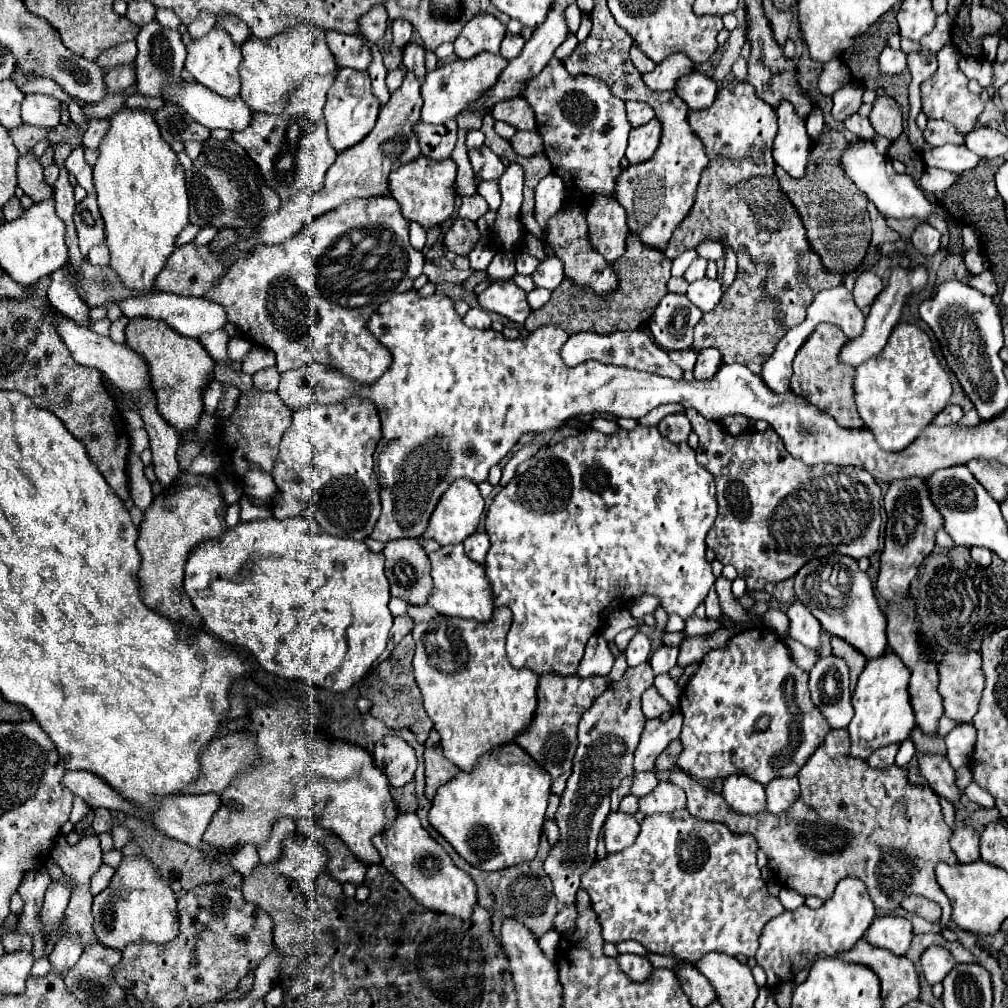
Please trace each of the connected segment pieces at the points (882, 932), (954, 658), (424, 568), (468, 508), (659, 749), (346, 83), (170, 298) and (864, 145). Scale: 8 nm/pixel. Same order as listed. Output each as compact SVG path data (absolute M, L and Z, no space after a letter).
M878 916L866 932L866 940L876 946L902 956L912 940L912 924L906 918Z
M946 652L946 656L940 662L940 688L938 688L944 700L946 716L956 720L958 724L972 722L972 718L978 712L982 690L984 690L984 674L982 674L980 654L978 652L966 652L966 654Z
M412 538L392 540L386 544L382 554L386 558L386 578L390 582L390 594L406 600L408 604L426 604L426 598L432 590L432 578L430 578L428 556L420 548L420 544Z
M456 480L450 484L450 488L442 494L436 510L432 512L432 520L428 522L428 528L424 532L424 538L436 540L440 546L448 544L460 544L464 538L468 538L472 532L476 532L476 526L480 522L480 516L484 512L484 500L478 492L478 486L470 480Z
M679 711L672 714L672 718L662 721L660 718L647 720L640 744L634 752L634 770L646 772L654 770L654 760L668 748L673 740L680 736L683 716Z
M338 68L332 88L328 88L326 98L328 102L324 106L324 120L326 120L328 140L338 152L358 144L374 128L380 106L378 106L378 100L372 96L368 72L360 72L352 68Z
M158 291L156 294L144 294L136 298L128 298L120 302L120 310L128 318L152 318L166 322L172 330L186 338L198 338L200 334L218 330L226 324L226 312L220 304L214 304L204 297L182 296Z
M848 142L848 146L844 148L842 156L840 156L840 164L844 174L848 176L848 180L852 180L856 184L856 188L878 208L880 216L888 218L920 218L926 220L928 214L932 214L936 210L934 204L930 204L922 190L914 184L912 176L908 174L898 174L888 156L882 156L876 152L872 142Z

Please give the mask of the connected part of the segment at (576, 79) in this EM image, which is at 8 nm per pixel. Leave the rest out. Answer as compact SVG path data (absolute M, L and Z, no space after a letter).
M556 58L548 62L548 66L540 72L540 76L534 76L524 90L524 96L528 104L536 112L538 132L544 138L544 154L552 162L552 172L564 180L566 188L566 200L576 204L590 204L596 194L600 196L612 196L616 188L616 180L624 170L624 152L628 146L628 134L632 130L624 102L610 94L608 86L602 80L596 80L592 76L570 76L564 68L564 64Z

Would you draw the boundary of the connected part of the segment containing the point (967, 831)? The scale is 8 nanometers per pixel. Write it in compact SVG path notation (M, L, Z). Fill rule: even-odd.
M968 824L956 826L956 830L952 834L952 850L956 852L956 856L962 864L976 862L980 858L980 836L978 836L978 832Z

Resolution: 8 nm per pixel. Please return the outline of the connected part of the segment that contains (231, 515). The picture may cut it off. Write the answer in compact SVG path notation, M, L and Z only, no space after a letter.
M235 503L227 508L225 521L227 530L235 527L238 524L240 521L240 506L238 503Z

